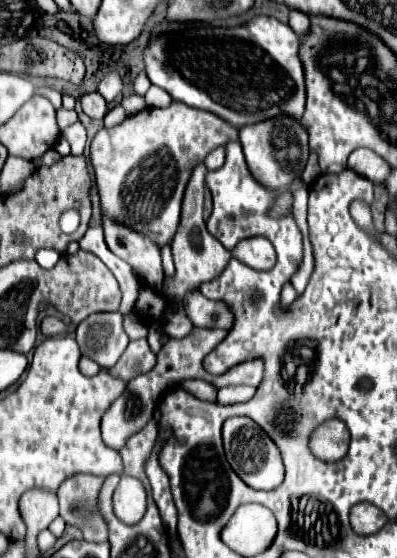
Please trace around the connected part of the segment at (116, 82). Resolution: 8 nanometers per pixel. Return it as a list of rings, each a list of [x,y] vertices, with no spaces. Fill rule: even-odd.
[[[108,72],[100,86],[98,86],[98,92],[104,97],[107,103],[112,102],[122,92],[122,80],[116,72]]]

